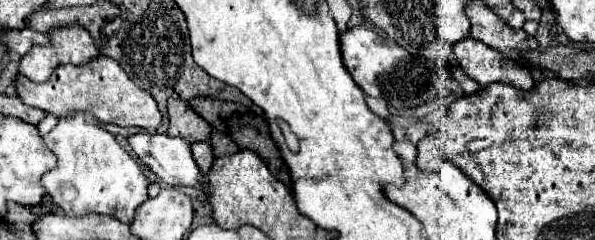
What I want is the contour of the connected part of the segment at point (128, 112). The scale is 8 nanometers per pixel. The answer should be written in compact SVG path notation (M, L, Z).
M102 55L86 65L60 65L58 69L54 69L52 77L46 83L32 83L26 77L18 75L16 91L26 105L40 107L46 113L56 115L58 119L74 113L90 113L102 123L114 123L122 127L134 125L148 131L158 129L162 123L162 115L154 97L148 91L136 87L134 81L118 65L118 61Z

